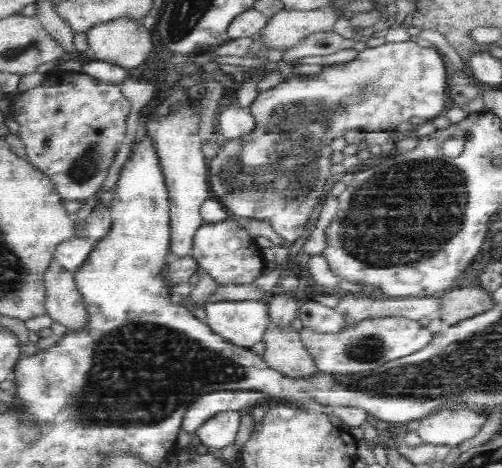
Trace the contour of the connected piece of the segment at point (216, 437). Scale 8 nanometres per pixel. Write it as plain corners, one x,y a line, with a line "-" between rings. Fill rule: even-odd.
229,410
207,420
196,433
201,439
201,444
215,450
223,450
233,445
240,428
240,416
240,412

